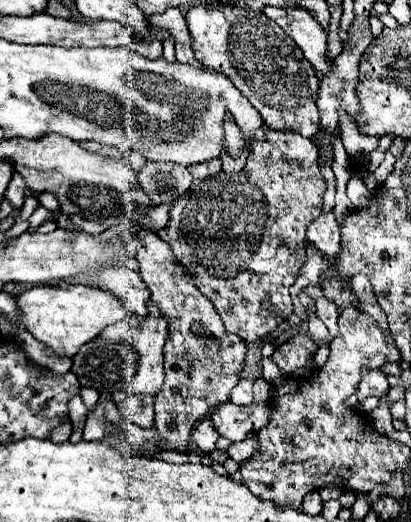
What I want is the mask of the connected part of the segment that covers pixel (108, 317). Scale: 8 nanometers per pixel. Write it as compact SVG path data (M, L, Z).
M60 282L56 286L34 286L22 292L16 298L18 306L24 312L26 330L58 356L76 356L80 346L98 338L104 328L124 320L130 312L122 308L122 302L112 294L100 288L82 286L82 284L66 284Z

